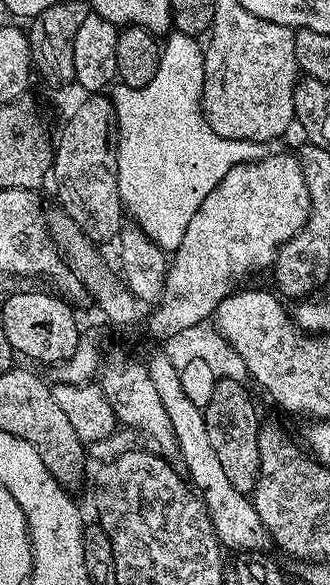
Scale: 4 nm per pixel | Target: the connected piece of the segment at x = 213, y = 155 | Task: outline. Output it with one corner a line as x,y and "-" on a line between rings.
177,31
165,38
159,55
159,70
150,83
135,89
121,83
113,86
112,100
118,139
118,190
122,208
129,220
165,251
180,247
180,239
184,239
184,231
188,231
192,215
196,215
200,203
204,203
206,196
218,186
224,175
228,175
228,171
232,171
232,167
243,165
245,161
259,161
264,155
261,141
224,139
212,131
202,116
203,87
203,46
198,37
189,37

